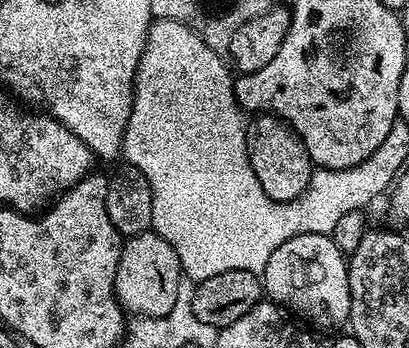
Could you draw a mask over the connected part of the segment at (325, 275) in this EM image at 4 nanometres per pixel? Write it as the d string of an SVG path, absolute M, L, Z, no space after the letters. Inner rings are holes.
M298 234L271 253L262 272L262 287L273 302L296 311L297 316L302 315L318 327L344 325L351 310L347 264L331 235Z

